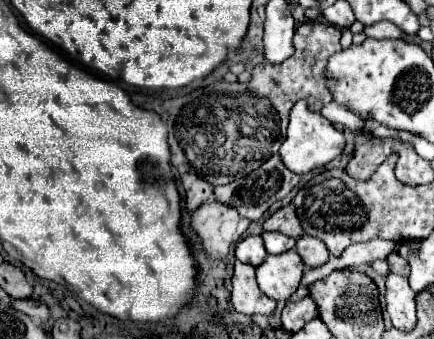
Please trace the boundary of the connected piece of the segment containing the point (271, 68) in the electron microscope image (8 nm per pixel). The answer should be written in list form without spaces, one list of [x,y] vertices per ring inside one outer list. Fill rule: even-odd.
[[[306,20],[296,28],[294,46],[296,54],[286,62],[262,62],[254,66],[248,84],[220,80],[208,88],[176,98],[136,94],[134,102],[156,112],[166,124],[172,166],[180,172],[196,174],[212,186],[234,182],[260,168],[278,152],[286,138],[290,108],[298,100],[306,100],[312,112],[320,112],[322,106],[332,100],[332,94],[326,88],[324,68],[328,58],[342,48],[340,30],[328,22]]]

